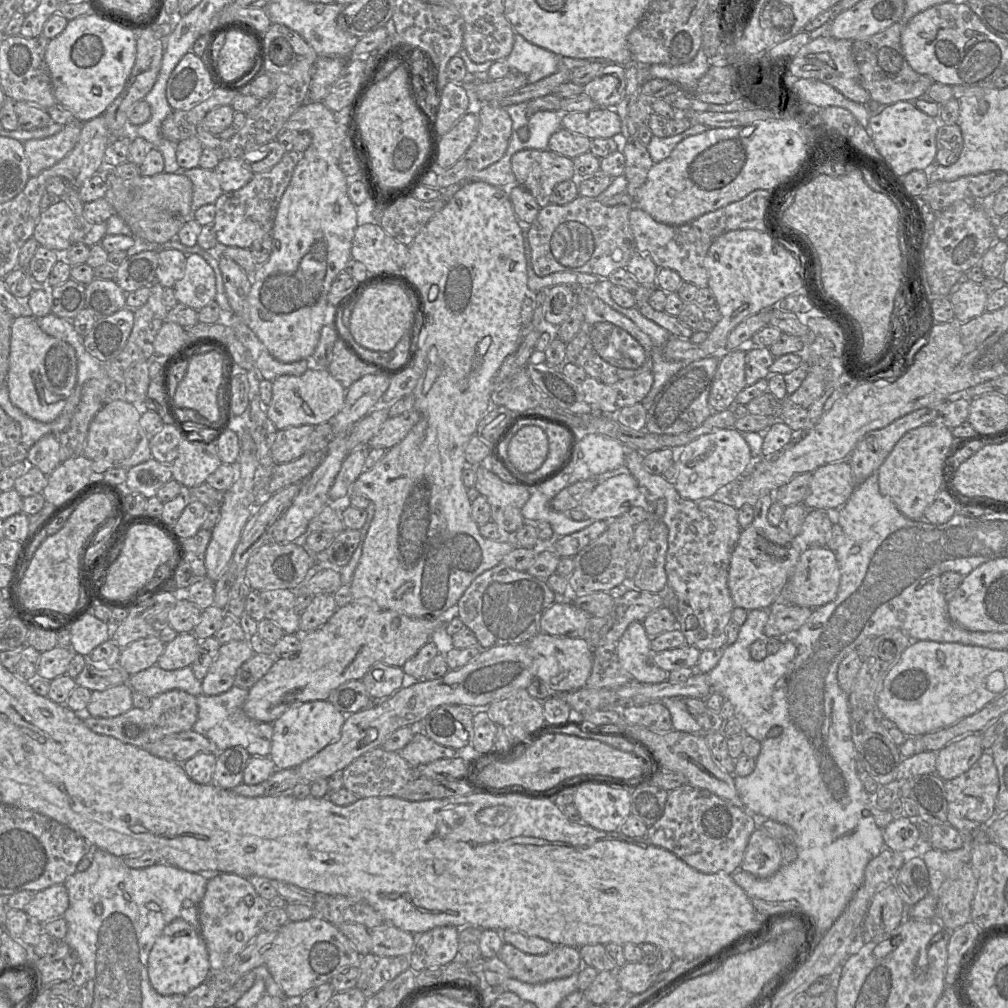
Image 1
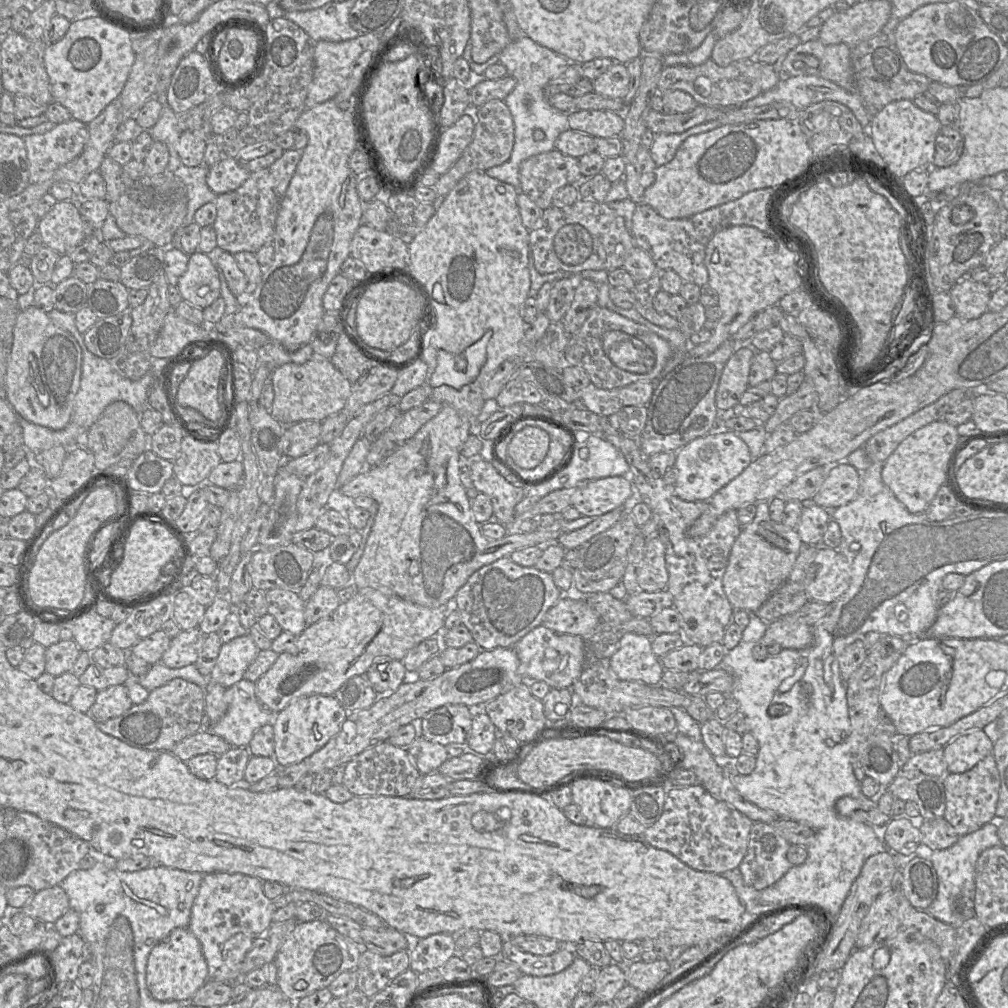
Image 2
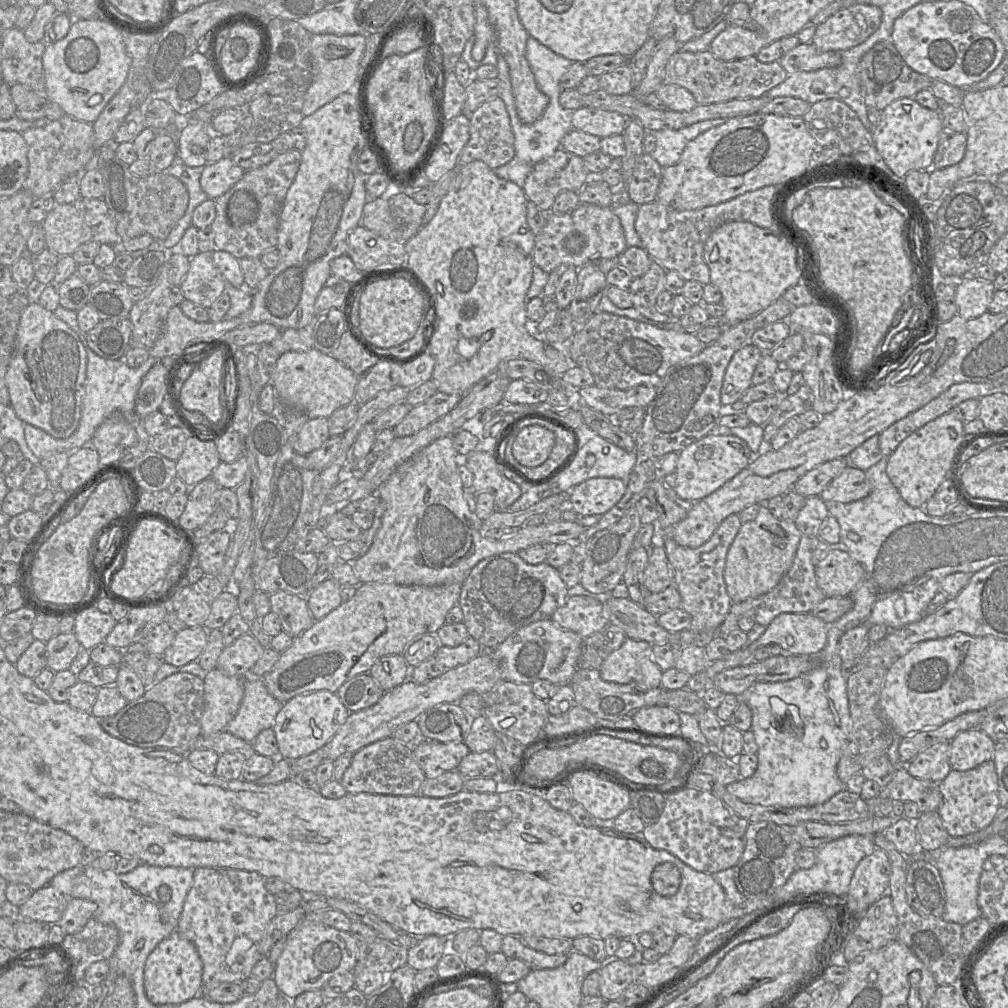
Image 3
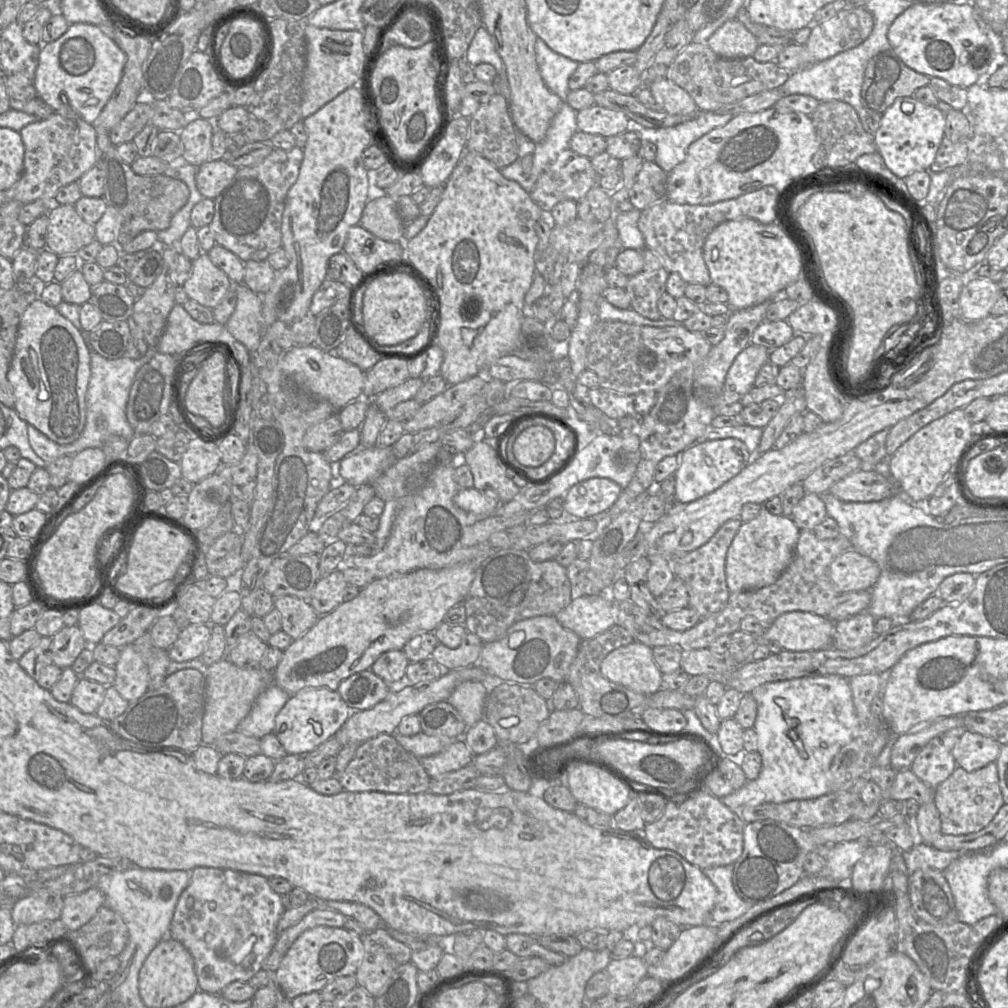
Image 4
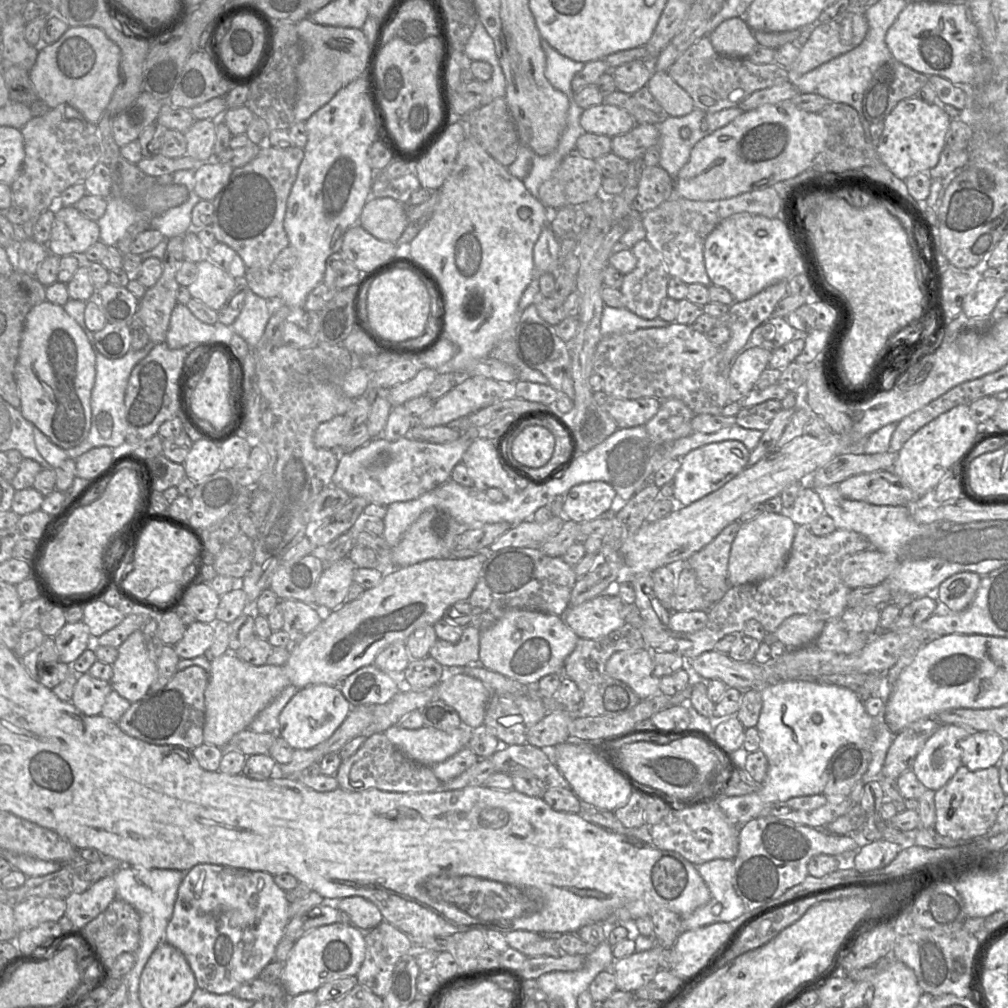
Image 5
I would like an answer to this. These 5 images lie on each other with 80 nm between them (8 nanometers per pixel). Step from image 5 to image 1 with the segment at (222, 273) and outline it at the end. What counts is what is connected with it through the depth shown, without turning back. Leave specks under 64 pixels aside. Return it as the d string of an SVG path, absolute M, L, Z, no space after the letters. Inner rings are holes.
M188 254L183 277L174 288L177 301L197 311L215 301L216 277L212 267L198 254Z

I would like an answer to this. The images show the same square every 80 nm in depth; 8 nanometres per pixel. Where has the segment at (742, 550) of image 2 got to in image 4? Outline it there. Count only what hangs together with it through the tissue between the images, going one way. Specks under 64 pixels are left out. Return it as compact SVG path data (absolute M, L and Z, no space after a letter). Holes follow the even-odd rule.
M763 505L752 520L742 523L726 556L726 582L730 593L756 590L777 581L790 564L800 529L790 516L773 515Z

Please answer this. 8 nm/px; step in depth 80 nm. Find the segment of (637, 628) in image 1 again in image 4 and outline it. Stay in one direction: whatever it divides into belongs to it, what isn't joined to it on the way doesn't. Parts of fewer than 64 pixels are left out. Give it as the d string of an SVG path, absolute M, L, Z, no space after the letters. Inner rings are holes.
M634 641L611 651L601 662L601 674L608 680L644 695L661 689L662 673L653 658L653 649Z

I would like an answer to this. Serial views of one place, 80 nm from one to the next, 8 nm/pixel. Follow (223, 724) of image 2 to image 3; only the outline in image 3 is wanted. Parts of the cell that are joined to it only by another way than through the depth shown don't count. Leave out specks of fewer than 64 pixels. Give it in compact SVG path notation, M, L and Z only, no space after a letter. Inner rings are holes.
M244 676L243 689L244 695L240 707L232 720L227 724L225 731L251 743L262 730L273 728L276 715L283 703L268 692L262 677Z

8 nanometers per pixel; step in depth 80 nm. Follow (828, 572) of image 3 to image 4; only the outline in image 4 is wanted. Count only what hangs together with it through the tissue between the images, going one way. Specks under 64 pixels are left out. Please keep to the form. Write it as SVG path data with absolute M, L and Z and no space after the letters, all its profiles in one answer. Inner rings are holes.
M853 549L836 557L829 567L829 577L839 593L870 590L879 576L878 565Z

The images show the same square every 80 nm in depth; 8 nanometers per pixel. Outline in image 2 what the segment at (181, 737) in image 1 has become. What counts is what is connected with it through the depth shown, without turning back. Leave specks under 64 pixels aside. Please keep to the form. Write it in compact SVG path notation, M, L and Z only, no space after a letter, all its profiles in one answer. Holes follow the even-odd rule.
M202 729L183 739L170 752L186 762L199 754L212 753L220 756L229 749L230 744L222 737L208 729Z

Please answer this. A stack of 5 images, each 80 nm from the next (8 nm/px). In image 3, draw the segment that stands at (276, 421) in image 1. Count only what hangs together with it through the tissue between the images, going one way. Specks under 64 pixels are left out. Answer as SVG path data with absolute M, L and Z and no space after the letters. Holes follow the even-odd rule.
M315 348L306 352L289 351L280 355L272 375L280 403L299 410L310 419L330 417L338 409L354 402L355 388L359 377L331 354Z

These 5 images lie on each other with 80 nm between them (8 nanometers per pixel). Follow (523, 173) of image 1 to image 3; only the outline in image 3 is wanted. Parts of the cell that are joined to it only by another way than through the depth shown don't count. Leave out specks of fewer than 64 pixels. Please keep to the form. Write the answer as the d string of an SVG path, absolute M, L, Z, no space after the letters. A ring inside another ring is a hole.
M560 148L533 167L525 180L523 191L539 209L551 211L561 191L578 193L588 180L584 158Z

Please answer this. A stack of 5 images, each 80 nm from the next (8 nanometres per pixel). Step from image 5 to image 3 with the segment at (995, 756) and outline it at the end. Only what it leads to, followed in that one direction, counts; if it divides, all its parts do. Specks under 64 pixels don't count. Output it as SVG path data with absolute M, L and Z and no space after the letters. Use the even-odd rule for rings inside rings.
M979 728L958 733L950 741L952 769L966 771L993 760L996 742Z

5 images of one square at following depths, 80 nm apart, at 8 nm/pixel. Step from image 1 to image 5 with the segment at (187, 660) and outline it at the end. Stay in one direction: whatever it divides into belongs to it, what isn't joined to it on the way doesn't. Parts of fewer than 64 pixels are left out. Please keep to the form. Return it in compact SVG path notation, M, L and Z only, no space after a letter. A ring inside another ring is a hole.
M194 621L186 627L182 638L173 646L180 659L201 656L214 640L213 623Z

